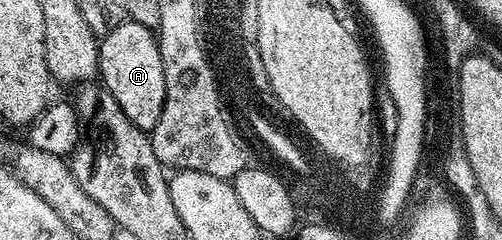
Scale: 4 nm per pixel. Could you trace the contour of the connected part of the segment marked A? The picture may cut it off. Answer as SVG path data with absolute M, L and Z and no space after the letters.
M129 18L102 37L99 40L97 76L102 87L106 88L109 94L113 94L117 106L125 110L125 118L129 118L129 122L144 130L154 128L163 109L163 99L167 91L159 40L150 27Z

